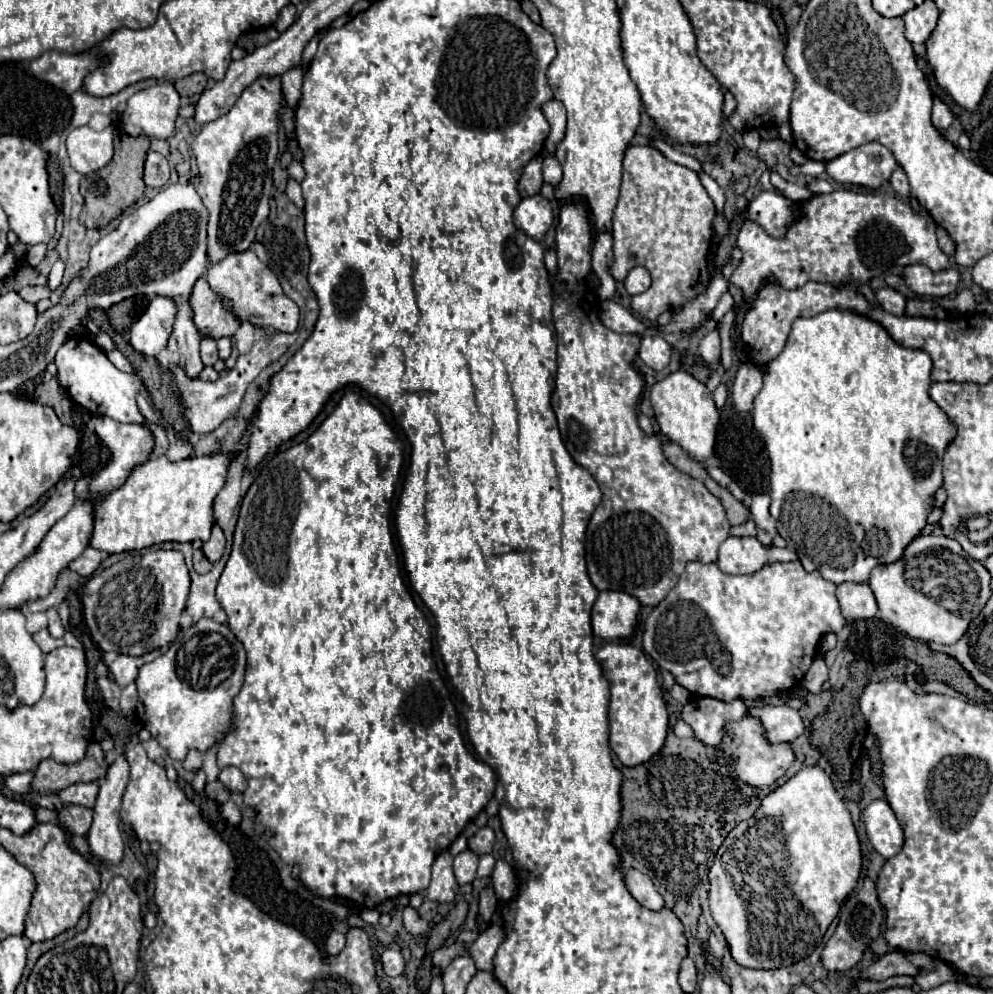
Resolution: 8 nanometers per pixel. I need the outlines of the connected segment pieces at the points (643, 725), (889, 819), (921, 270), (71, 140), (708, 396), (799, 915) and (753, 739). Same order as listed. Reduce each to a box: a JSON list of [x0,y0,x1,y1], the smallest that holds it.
[[596,642,668,766],[864,800,904,858],[902,264,958,296],[66,126,112,174],[650,372,720,462],[708,766,862,970],[722,716,794,788]]

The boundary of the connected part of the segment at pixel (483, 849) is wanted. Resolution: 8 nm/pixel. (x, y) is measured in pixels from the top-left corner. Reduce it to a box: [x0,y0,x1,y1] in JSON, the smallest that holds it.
[468,827,495,856]

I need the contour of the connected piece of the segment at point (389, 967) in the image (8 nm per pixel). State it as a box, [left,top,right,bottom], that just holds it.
[380,948,404,976]

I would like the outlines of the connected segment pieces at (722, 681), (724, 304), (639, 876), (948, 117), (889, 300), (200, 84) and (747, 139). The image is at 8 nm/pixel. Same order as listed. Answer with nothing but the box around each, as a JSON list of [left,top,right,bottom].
[[644,562,846,702],[712,292,735,320],[624,870,664,910],[932,98,954,134],[876,288,906,316],[174,72,206,96],[743,129,761,152]]

